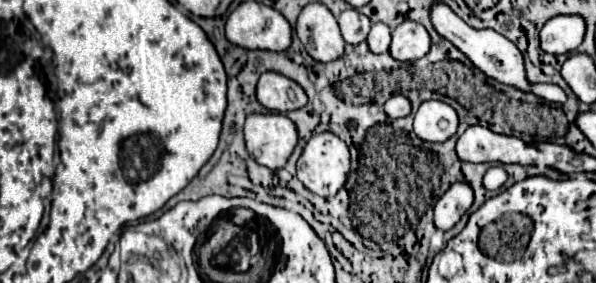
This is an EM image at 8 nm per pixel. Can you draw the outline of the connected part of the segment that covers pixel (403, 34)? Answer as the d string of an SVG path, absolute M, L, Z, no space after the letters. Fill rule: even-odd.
M404 21L392 31L390 55L398 61L414 61L430 51L430 35L416 21Z

